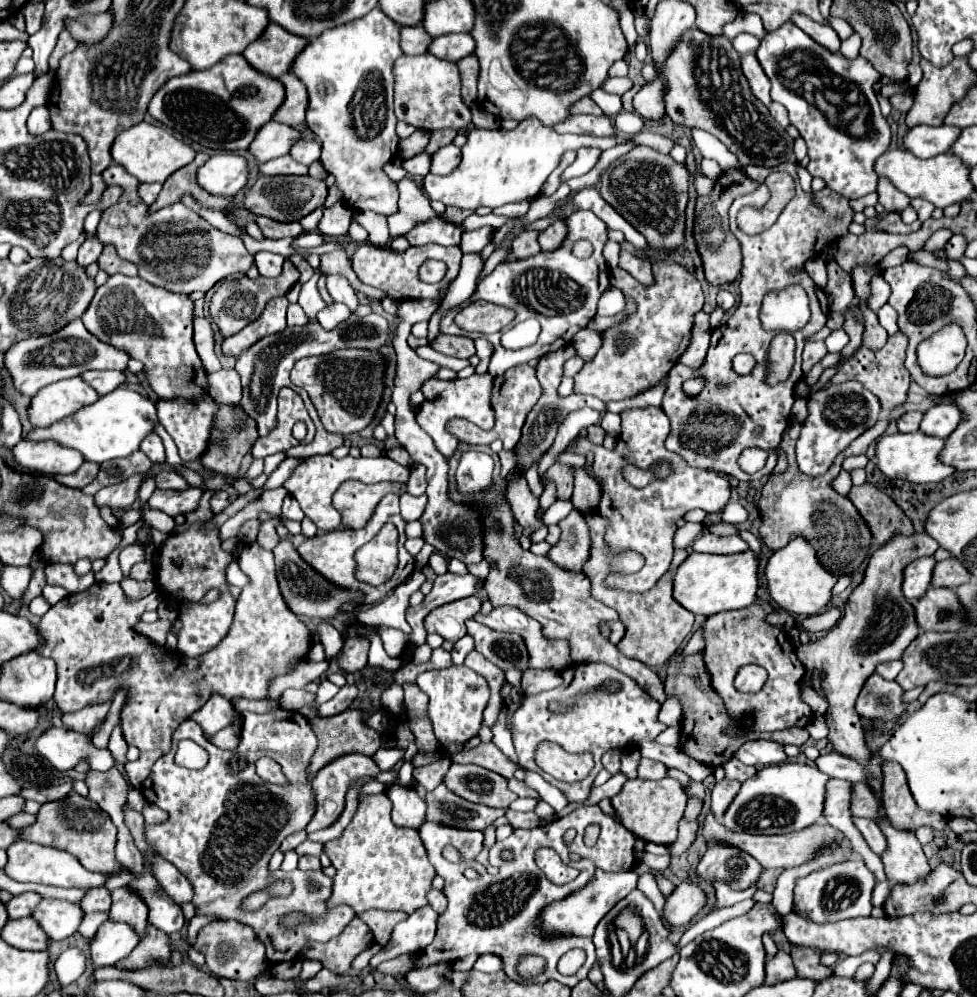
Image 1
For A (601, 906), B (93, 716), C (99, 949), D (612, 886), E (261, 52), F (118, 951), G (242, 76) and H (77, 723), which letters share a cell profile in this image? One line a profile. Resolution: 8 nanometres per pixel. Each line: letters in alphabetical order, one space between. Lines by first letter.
A D
B H
C F
E
G

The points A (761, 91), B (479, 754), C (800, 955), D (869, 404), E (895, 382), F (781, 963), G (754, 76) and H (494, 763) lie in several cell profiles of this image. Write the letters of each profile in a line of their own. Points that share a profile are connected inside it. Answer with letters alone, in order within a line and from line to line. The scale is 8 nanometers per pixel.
A G
B H
C
D
E
F

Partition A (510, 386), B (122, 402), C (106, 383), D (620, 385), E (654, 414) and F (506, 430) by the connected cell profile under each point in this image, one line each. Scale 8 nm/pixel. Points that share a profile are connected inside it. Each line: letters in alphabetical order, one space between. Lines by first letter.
A F
B
C
D
E

